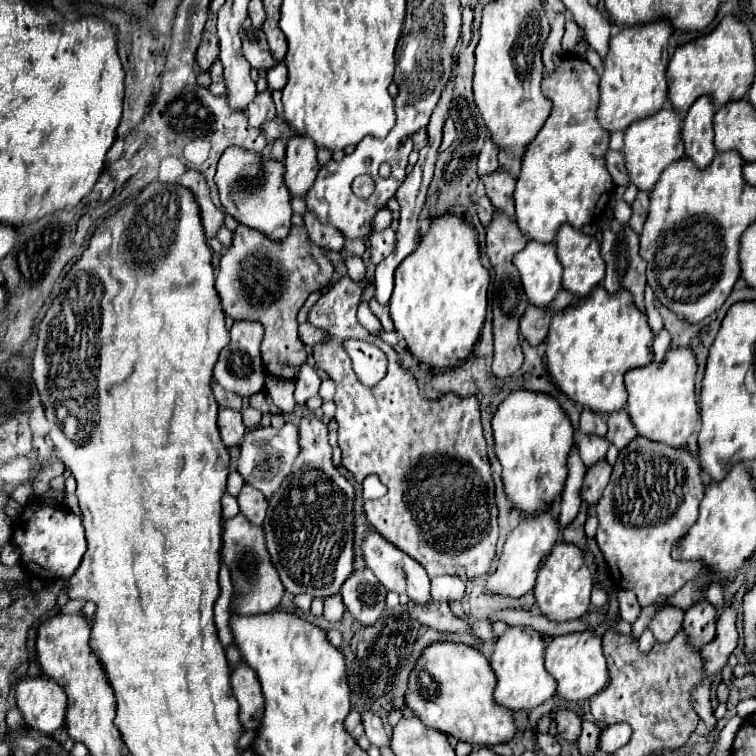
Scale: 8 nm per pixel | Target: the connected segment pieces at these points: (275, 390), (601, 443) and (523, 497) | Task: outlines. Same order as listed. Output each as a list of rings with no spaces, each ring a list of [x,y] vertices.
[[[267,376],[267,394],[273,400],[273,404],[283,412],[289,414],[295,408],[295,400],[293,400],[293,382],[283,382],[283,380],[273,380],[271,376]]]
[[[583,436],[577,444],[579,448],[579,456],[583,460],[583,464],[589,468],[593,464],[597,464],[599,460],[605,458],[607,454],[607,448],[609,448],[609,442],[605,438],[599,438],[599,436]]]
[[[511,392],[497,408],[493,420],[495,454],[501,462],[503,488],[519,514],[535,516],[545,512],[563,492],[567,478],[567,458],[575,444],[573,426],[555,398],[539,392]]]

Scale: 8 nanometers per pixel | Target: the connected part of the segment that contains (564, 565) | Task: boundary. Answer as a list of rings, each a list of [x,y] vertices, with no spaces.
[[[567,542],[555,544],[553,552],[549,554],[547,562],[541,566],[539,576],[535,580],[533,596],[537,602],[537,608],[541,614],[551,622],[565,622],[565,620],[577,620],[589,610],[589,594],[593,588],[593,568],[587,564],[585,554]]]

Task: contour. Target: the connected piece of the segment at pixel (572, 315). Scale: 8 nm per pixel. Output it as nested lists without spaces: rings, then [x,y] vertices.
[[[597,286],[587,298],[577,298],[571,308],[565,308],[551,320],[545,338],[547,372],[559,390],[581,408],[599,414],[611,414],[625,408],[627,392],[623,376],[635,366],[647,366],[653,360],[653,332],[647,316],[633,304],[629,292],[619,290],[609,294]]]

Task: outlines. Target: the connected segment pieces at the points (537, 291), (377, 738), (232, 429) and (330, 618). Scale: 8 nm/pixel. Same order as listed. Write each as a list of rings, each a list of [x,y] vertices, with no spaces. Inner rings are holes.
[[[531,240],[513,262],[521,274],[529,302],[533,306],[547,306],[561,290],[561,264],[555,246]]]
[[[367,706],[363,708],[361,718],[363,718],[365,734],[367,734],[367,738],[371,740],[371,744],[375,744],[377,748],[389,746],[389,736],[387,736],[387,732],[385,732],[385,726],[383,726],[381,718],[379,718],[371,708],[367,708]]]
[[[219,410],[219,420],[217,420],[219,432],[221,432],[221,440],[227,448],[231,446],[239,446],[243,436],[245,436],[245,424],[241,420],[241,412],[237,410]]]
[[[335,594],[335,596],[327,596],[325,598],[325,612],[323,612],[323,618],[331,624],[339,622],[343,618],[343,612],[345,612],[345,606],[343,606],[343,600],[341,600],[341,594]]]

